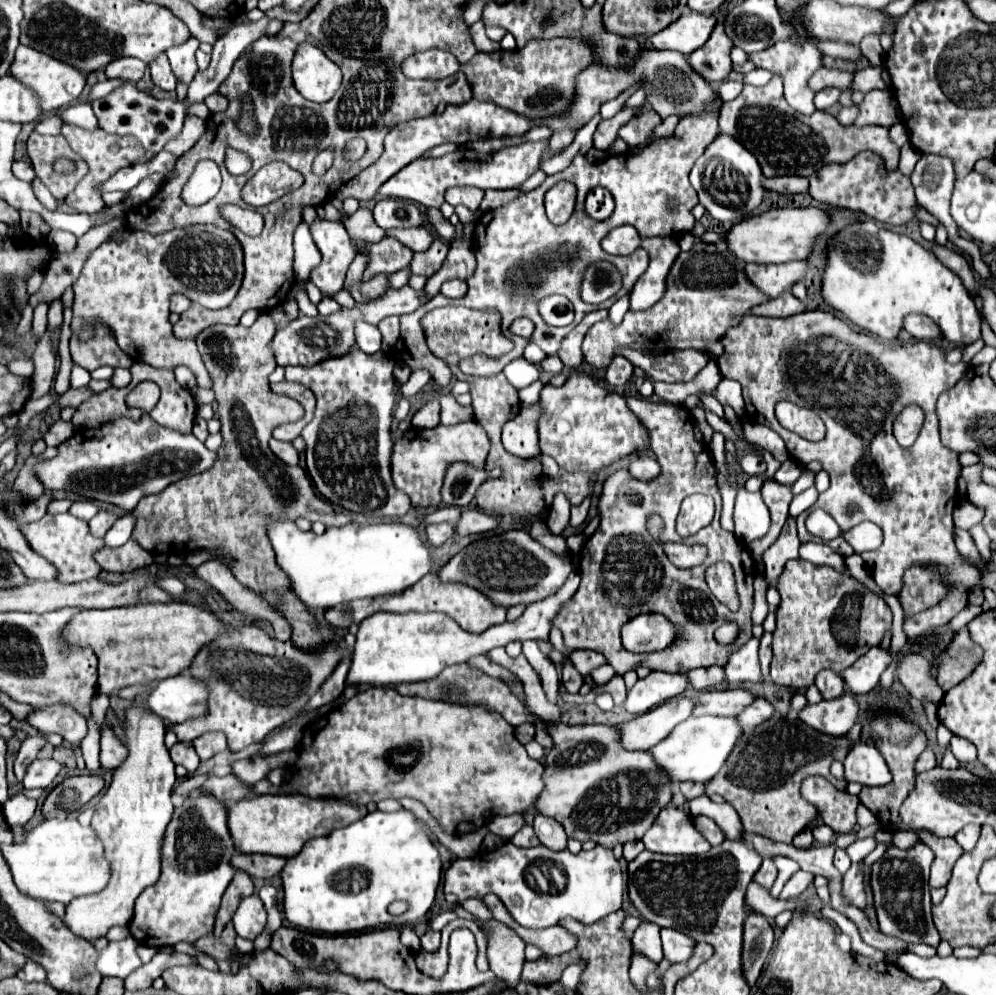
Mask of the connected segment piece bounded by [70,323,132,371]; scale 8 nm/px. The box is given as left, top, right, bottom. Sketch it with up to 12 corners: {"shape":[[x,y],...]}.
{"shape":[[104,323],[94,325],[92,337],[70,338],[76,365],[124,367],[132,359],[120,351]]}

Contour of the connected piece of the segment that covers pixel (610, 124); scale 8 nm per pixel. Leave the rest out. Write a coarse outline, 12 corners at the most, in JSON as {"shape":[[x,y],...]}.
{"shape":[[622,109],[600,121],[594,147],[608,151],[618,129],[636,113]]}

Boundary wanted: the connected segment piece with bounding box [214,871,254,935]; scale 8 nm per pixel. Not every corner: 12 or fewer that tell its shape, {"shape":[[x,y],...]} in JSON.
{"shape":[[234,873],[224,891],[214,935],[220,935],[244,897],[254,893],[246,873]]}

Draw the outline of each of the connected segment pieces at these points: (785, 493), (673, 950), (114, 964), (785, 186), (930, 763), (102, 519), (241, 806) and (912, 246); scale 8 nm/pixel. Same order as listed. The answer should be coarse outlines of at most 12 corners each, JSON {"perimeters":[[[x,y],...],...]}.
{"perimeters":[[[770,479],[762,485],[762,499],[772,525],[764,539],[748,549],[760,557],[778,539],[788,517],[792,489]],[[660,929],[664,957],[686,961],[694,941],[676,929]],[[112,941],[98,955],[98,971],[126,979],[140,967],[138,943]],[[796,175],[762,177],[778,193],[806,193],[808,179]],[[926,749],[914,763],[914,769],[928,771],[936,765],[932,749]],[[100,511],[88,525],[94,537],[104,533],[116,521],[114,513]],[[304,795],[228,805],[240,853],[292,857],[366,807]],[[852,223],[826,243],[822,299],[890,341],[924,313],[980,339],[960,277],[908,235]]]}

